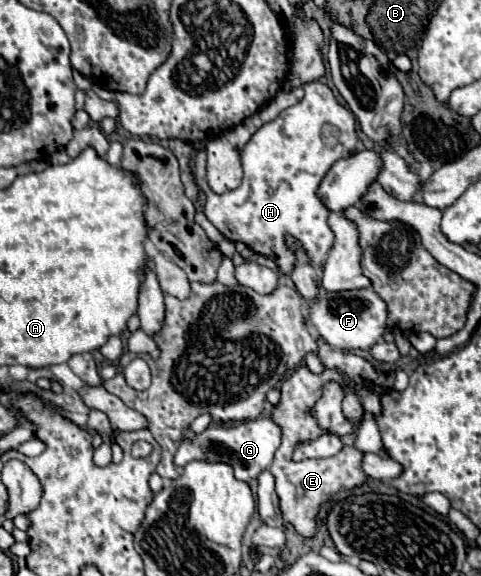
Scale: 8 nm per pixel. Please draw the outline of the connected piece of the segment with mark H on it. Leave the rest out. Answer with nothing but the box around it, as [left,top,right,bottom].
[195,82,357,274]

